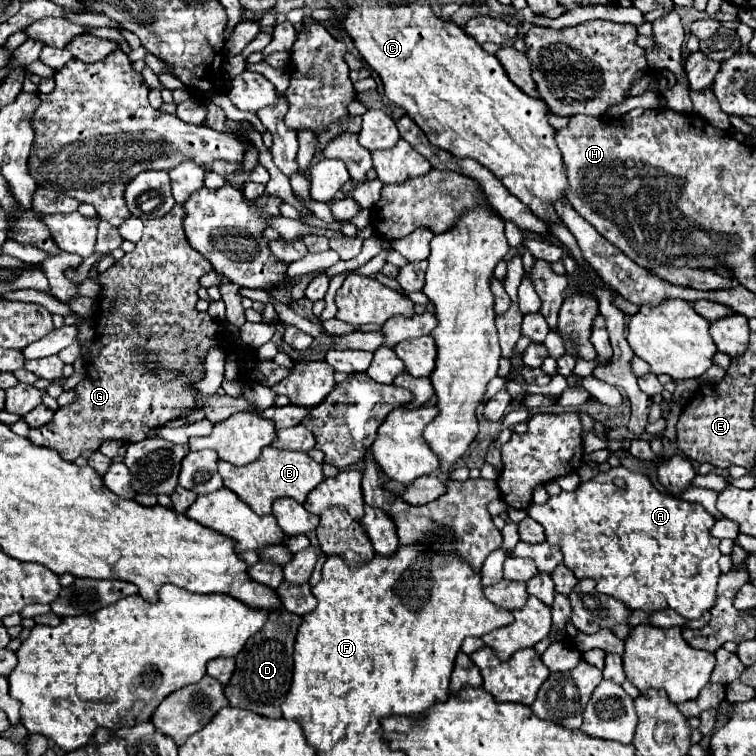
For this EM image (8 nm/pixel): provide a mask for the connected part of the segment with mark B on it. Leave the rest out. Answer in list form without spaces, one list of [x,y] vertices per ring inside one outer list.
[[[272,445],[262,449],[258,461],[252,461],[244,467],[236,467],[232,463],[220,461],[218,463],[218,473],[224,479],[224,487],[232,489],[258,515],[270,515],[272,513],[272,503],[278,497],[292,497],[298,503],[304,503],[308,493],[312,489],[316,489],[316,485],[324,479],[322,465],[316,463],[314,459],[310,459],[304,451],[282,451],[282,449],[272,447]]]

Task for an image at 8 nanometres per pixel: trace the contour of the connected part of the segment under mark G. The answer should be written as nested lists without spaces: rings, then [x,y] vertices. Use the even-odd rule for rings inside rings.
[[[176,203],[162,219],[144,221],[144,235],[136,243],[136,249],[98,275],[102,301],[94,311],[94,325],[100,353],[86,361],[86,377],[74,389],[76,401],[60,407],[48,425],[30,429],[28,439],[34,445],[54,449],[64,461],[74,461],[82,451],[96,451],[106,439],[128,443],[146,439],[150,429],[162,427],[176,419],[180,411],[194,407],[194,383],[204,377],[204,359],[208,351],[216,347],[226,353],[226,361],[238,363],[242,377],[264,387],[274,387],[290,375],[292,367],[260,359],[256,351],[228,339],[220,331],[220,323],[207,312],[196,311],[198,279],[212,271],[212,265],[186,241],[182,229],[184,217],[184,205]],[[134,347],[146,349],[146,357],[142,357],[142,353],[130,353]],[[144,363],[156,363],[158,369],[178,371],[192,379],[162,381],[154,375],[154,369],[148,369]]]

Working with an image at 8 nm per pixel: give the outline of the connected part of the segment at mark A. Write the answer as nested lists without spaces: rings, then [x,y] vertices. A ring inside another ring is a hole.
[[[612,467],[608,471],[600,471],[596,477],[588,479],[588,481],[582,481],[574,491],[562,491],[558,497],[550,497],[544,505],[530,505],[528,509],[528,515],[538,521],[544,531],[546,531],[546,541],[552,545],[552,539],[554,539],[554,533],[558,535],[558,545],[564,553],[564,565],[574,573],[576,579],[584,579],[584,577],[590,577],[594,579],[598,585],[596,589],[604,595],[610,595],[618,601],[622,601],[628,609],[642,609],[646,613],[654,613],[654,611],[662,611],[662,609],[674,609],[676,613],[680,613],[682,617],[686,619],[700,619],[704,611],[708,611],[712,605],[714,605],[714,599],[716,599],[716,585],[718,585],[718,577],[720,577],[720,567],[718,567],[718,559],[720,559],[720,549],[718,549],[718,539],[712,537],[710,529],[714,527],[714,517],[700,505],[700,503],[688,503],[688,501],[682,501],[682,499],[676,499],[672,495],[666,495],[666,493],[660,493],[646,475],[642,473],[634,473],[634,471],[628,471],[626,467]]]

